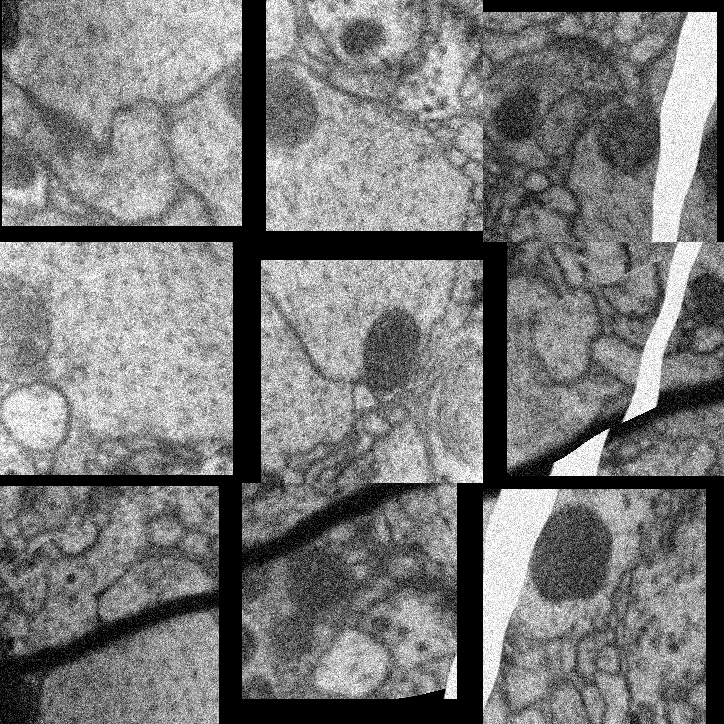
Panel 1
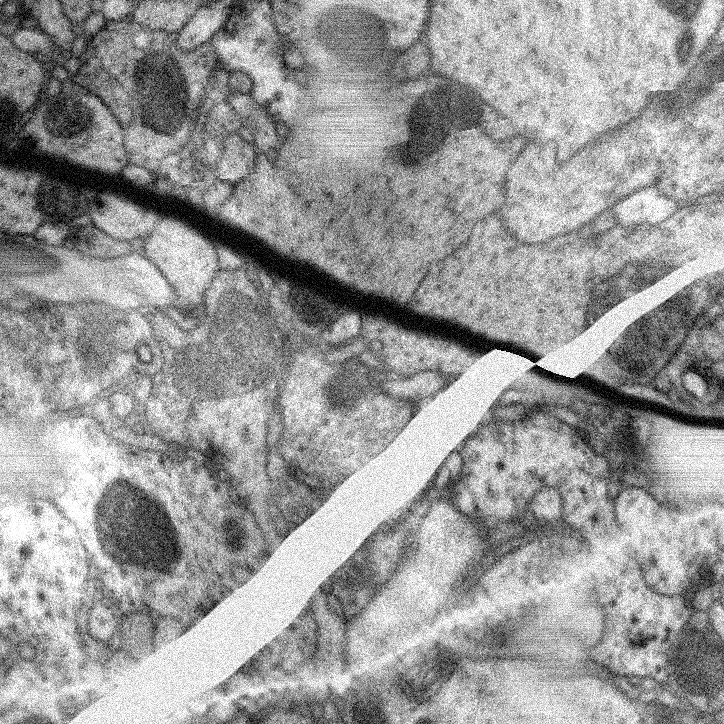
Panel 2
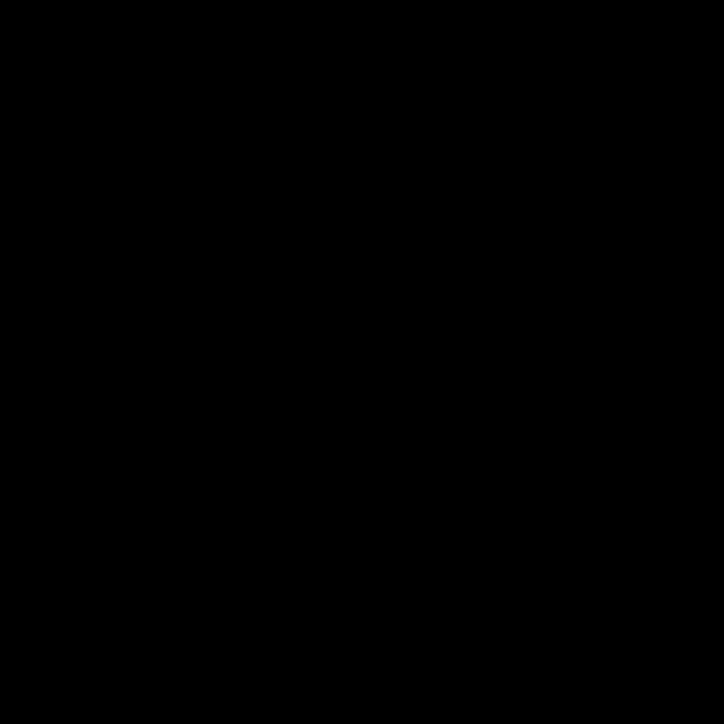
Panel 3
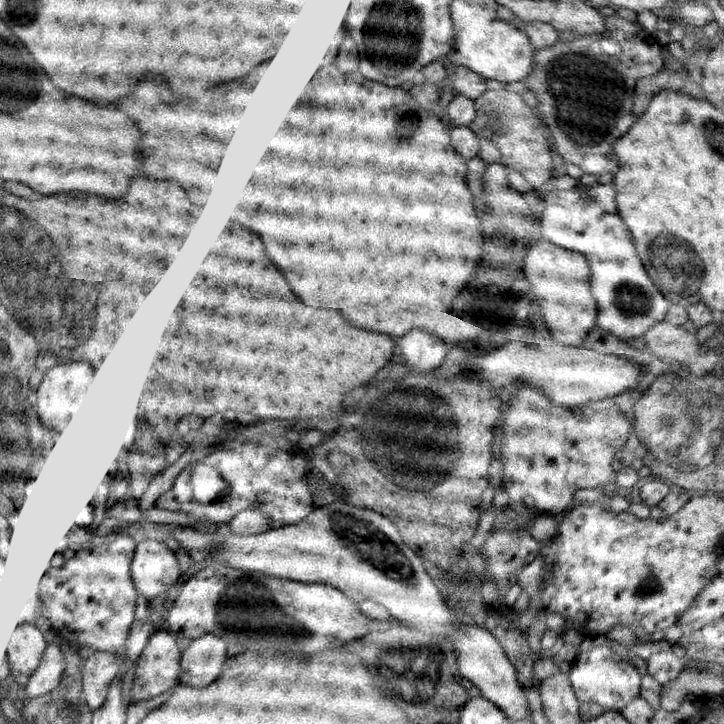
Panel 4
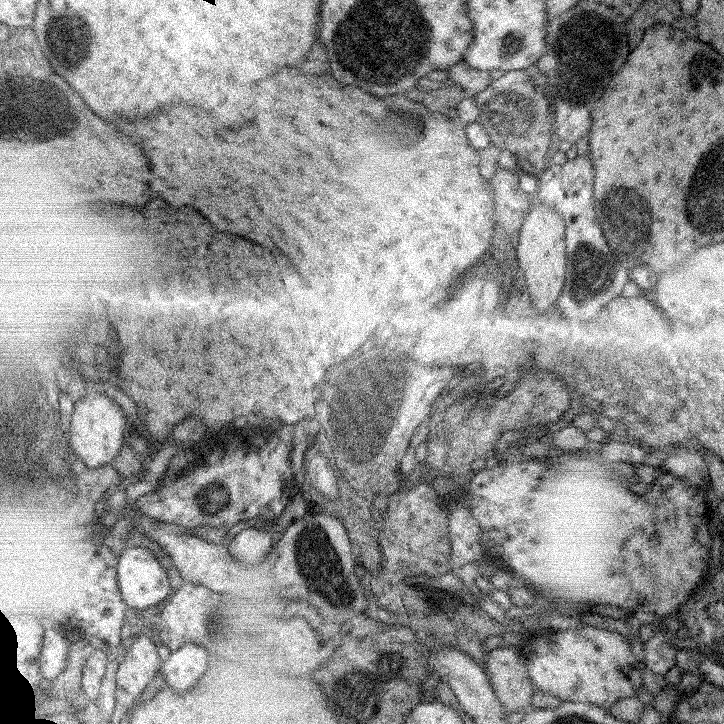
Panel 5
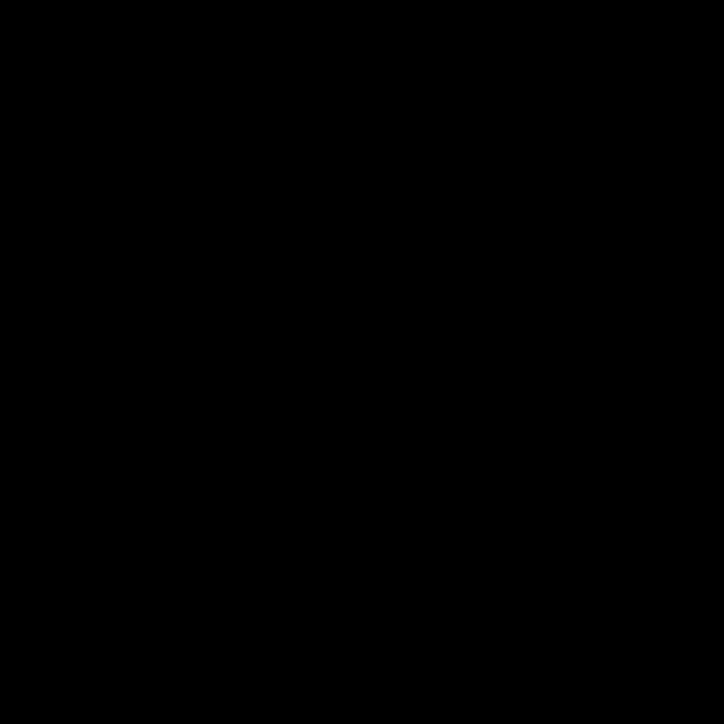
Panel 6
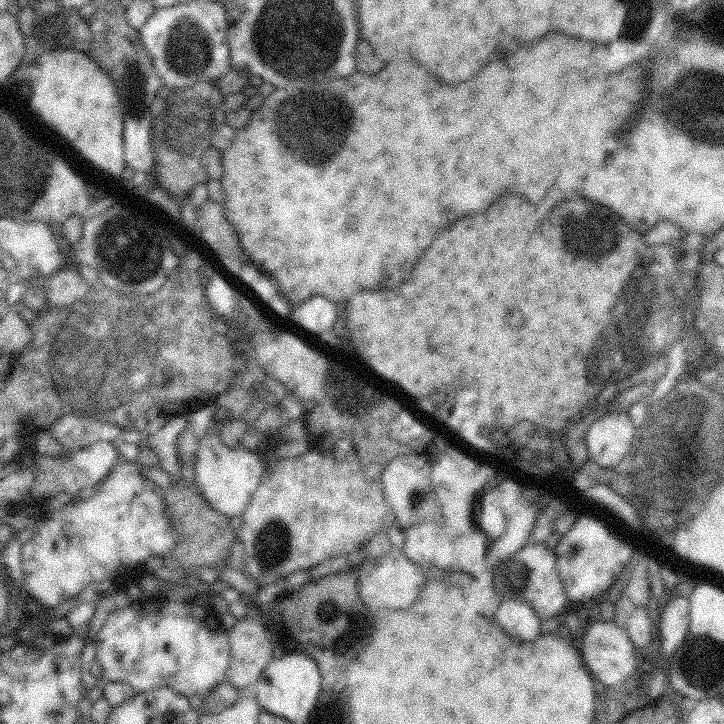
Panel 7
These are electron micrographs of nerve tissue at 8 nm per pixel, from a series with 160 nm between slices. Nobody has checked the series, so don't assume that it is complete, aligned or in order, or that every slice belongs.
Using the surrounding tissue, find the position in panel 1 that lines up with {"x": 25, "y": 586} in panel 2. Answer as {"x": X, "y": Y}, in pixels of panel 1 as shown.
{"x": 681, "y": 629}

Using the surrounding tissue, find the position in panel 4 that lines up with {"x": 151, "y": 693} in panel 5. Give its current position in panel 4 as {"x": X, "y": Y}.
{"x": 173, "y": 687}

